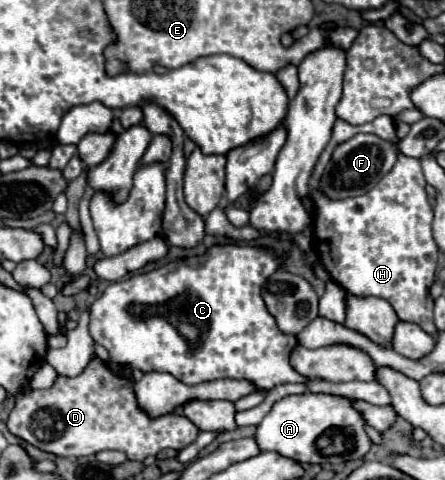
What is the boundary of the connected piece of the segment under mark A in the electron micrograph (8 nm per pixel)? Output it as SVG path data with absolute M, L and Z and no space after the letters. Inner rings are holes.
M304 392L300 396L286 396L284 400L276 402L270 410L270 414L264 418L264 422L258 424L258 430L254 434L258 446L266 452L266 450L274 450L286 458L292 458L296 462L316 462L316 464L346 464L350 458L352 460L362 460L370 448L372 442L364 430L366 420L362 416L362 412L354 406L354 400L340 396L340 394L312 394L312 392ZM328 428L340 428L346 434L352 436L354 440L354 452L350 456L342 456L342 454L334 454L334 456L326 456L318 450L316 440L318 436L322 436Z

